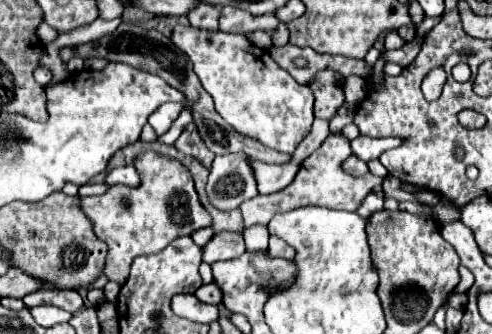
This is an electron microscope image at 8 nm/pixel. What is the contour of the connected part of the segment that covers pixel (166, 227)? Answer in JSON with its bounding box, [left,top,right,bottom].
[80,152,212,284]

